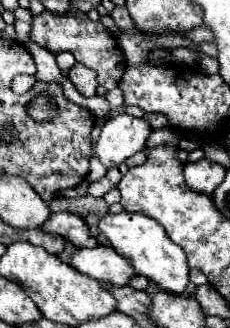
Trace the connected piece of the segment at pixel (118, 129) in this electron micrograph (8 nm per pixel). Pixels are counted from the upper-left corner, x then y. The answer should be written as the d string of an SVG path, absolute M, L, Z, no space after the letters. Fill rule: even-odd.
M120 113L104 123L102 133L92 147L94 157L98 157L106 169L112 169L124 163L130 155L142 151L148 135L150 125L144 119Z

